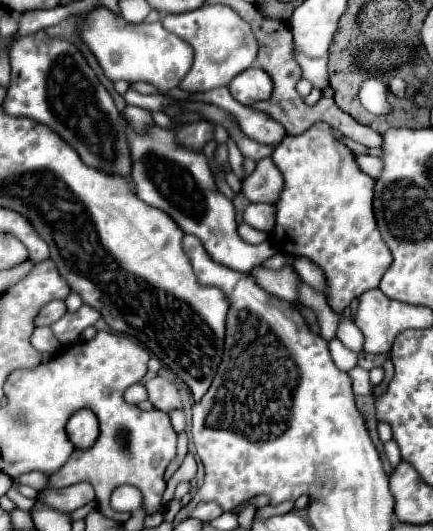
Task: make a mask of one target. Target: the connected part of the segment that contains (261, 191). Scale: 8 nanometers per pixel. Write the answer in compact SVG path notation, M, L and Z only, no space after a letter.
M262 158L256 166L256 172L242 182L242 194L250 202L274 204L282 192L284 180L272 158Z

